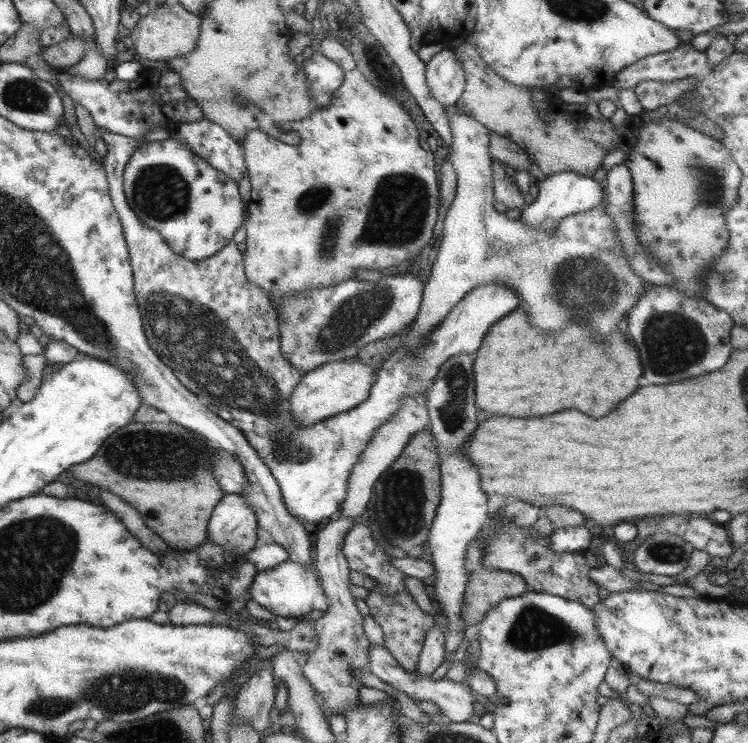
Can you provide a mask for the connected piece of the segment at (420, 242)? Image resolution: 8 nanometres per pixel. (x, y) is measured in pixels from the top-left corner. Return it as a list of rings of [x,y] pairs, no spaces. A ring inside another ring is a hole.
[[[320,39],[318,52],[325,58],[336,62],[341,67],[344,77],[341,86],[332,94],[332,101],[329,106],[316,109],[315,112],[298,121],[283,123],[280,127],[280,130],[288,128],[296,130],[300,142],[297,145],[287,145],[276,139],[275,136],[270,137],[266,132],[250,130],[244,134],[242,143],[239,144],[243,149],[245,171],[249,176],[251,185],[247,217],[244,218],[242,224],[245,228],[245,251],[242,253],[243,272],[249,284],[264,290],[275,309],[278,308],[277,303],[284,296],[304,292],[304,290],[313,290],[320,286],[337,284],[346,278],[354,278],[355,270],[359,270],[359,268],[381,271],[385,268],[393,268],[393,266],[403,264],[407,258],[421,252],[431,241],[439,205],[438,177],[435,173],[438,160],[434,154],[425,152],[419,147],[417,139],[420,136],[415,128],[414,120],[403,110],[401,104],[379,92],[375,86],[364,79],[364,76],[357,70],[352,56],[342,44],[339,44],[336,40]]]

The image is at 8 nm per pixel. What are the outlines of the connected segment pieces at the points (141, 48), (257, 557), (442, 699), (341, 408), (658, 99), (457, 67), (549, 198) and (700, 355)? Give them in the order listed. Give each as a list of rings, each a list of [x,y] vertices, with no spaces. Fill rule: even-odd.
[[[162,4],[143,16],[130,30],[131,42],[134,44],[133,57],[145,60],[174,61],[177,57],[185,56],[194,51],[199,37],[200,17],[187,12],[181,5]]]
[[[258,529],[256,545],[245,554],[247,560],[255,565],[256,572],[275,568],[277,564],[288,559],[286,550],[276,542],[267,532]]]
[[[369,645],[367,649],[368,671],[371,674],[379,677],[383,682],[391,685],[393,688],[407,694],[416,703],[433,702],[438,710],[445,718],[454,723],[465,722],[472,714],[473,709],[471,703],[473,699],[469,694],[471,690],[468,687],[465,679],[462,683],[457,683],[446,678],[439,680],[432,680],[429,676],[419,676],[415,672],[408,672],[399,666],[399,663],[389,655],[384,646]]]
[[[355,357],[316,366],[313,370],[303,373],[299,383],[291,391],[289,397],[291,419],[296,425],[309,426],[311,423],[347,412],[368,398],[369,390],[374,385],[374,378],[375,371]]]
[[[688,76],[673,82],[641,81],[634,86],[634,93],[645,111],[652,111],[661,106],[675,103],[694,87],[694,78]]]
[[[446,46],[426,62],[425,78],[431,96],[443,106],[455,104],[463,92],[465,76],[462,62],[454,50]]]
[[[555,172],[555,174],[547,175],[547,178],[538,184],[538,195],[532,203],[522,208],[519,219],[530,227],[550,231],[560,218],[589,210],[602,200],[602,185],[591,177],[573,172]]]
[[[650,286],[626,314],[627,332],[639,354],[643,378],[650,385],[667,385],[720,370],[732,346],[729,315],[703,298],[689,298],[675,288]]]

